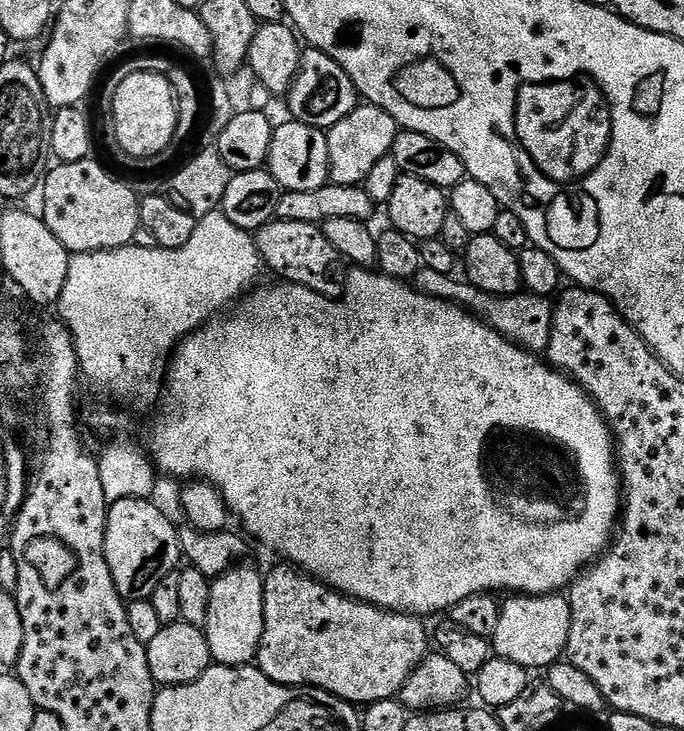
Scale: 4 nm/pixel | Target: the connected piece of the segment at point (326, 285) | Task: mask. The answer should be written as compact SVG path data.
M273 218L269 224L263 224L254 233L254 239L260 259L272 272L277 272L290 284L301 284L304 288L314 290L320 296L327 296L333 299L341 299L344 293L344 274L340 272L344 262L326 242L326 234L323 227L310 222L286 222Z

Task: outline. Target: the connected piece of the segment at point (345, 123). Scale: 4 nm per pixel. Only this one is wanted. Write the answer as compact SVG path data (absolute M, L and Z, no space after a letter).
M367 102L361 103L353 112L346 114L342 122L327 129L328 134L328 178L333 184L342 186L363 185L366 174L374 170L381 158L390 155L398 126L386 110Z

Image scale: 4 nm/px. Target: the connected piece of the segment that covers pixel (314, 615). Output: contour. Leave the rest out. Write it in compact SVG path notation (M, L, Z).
M280 562L277 568L270 569L264 576L264 629L258 667L275 684L321 688L353 706L391 700L399 697L413 670L429 655L430 632L424 629L424 624L421 617L353 600L299 568Z

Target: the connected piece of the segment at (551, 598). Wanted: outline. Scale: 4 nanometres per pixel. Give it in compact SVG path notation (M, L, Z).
M512 594L500 605L498 627L490 638L493 653L506 662L518 662L529 670L547 670L568 651L572 611L567 595L525 596Z

